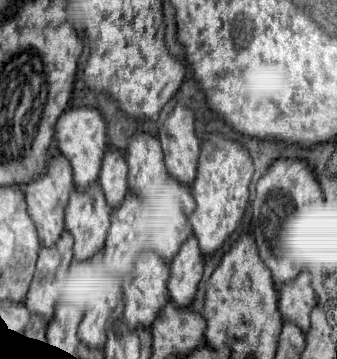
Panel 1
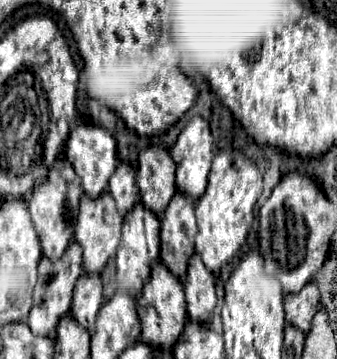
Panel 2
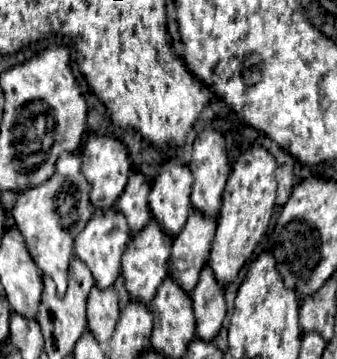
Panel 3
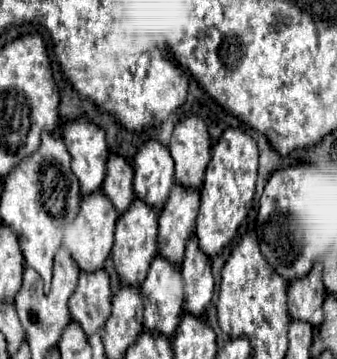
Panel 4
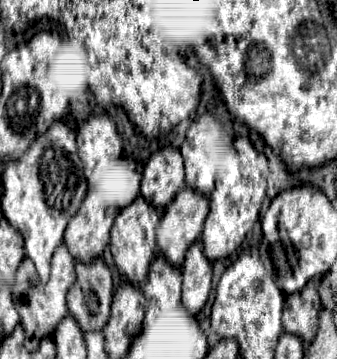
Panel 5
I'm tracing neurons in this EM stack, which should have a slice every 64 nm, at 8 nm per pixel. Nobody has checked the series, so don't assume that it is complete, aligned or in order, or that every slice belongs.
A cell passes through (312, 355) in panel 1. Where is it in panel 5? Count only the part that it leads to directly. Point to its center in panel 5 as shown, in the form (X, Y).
(321, 356)

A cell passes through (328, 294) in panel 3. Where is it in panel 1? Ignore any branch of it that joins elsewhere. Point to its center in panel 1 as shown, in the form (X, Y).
(296, 301)

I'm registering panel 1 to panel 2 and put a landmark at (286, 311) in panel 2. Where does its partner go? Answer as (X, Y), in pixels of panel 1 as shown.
(280, 302)

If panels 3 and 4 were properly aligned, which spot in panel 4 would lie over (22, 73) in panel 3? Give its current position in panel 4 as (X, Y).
(2, 57)

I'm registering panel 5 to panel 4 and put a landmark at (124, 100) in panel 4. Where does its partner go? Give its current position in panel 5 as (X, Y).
(142, 107)

